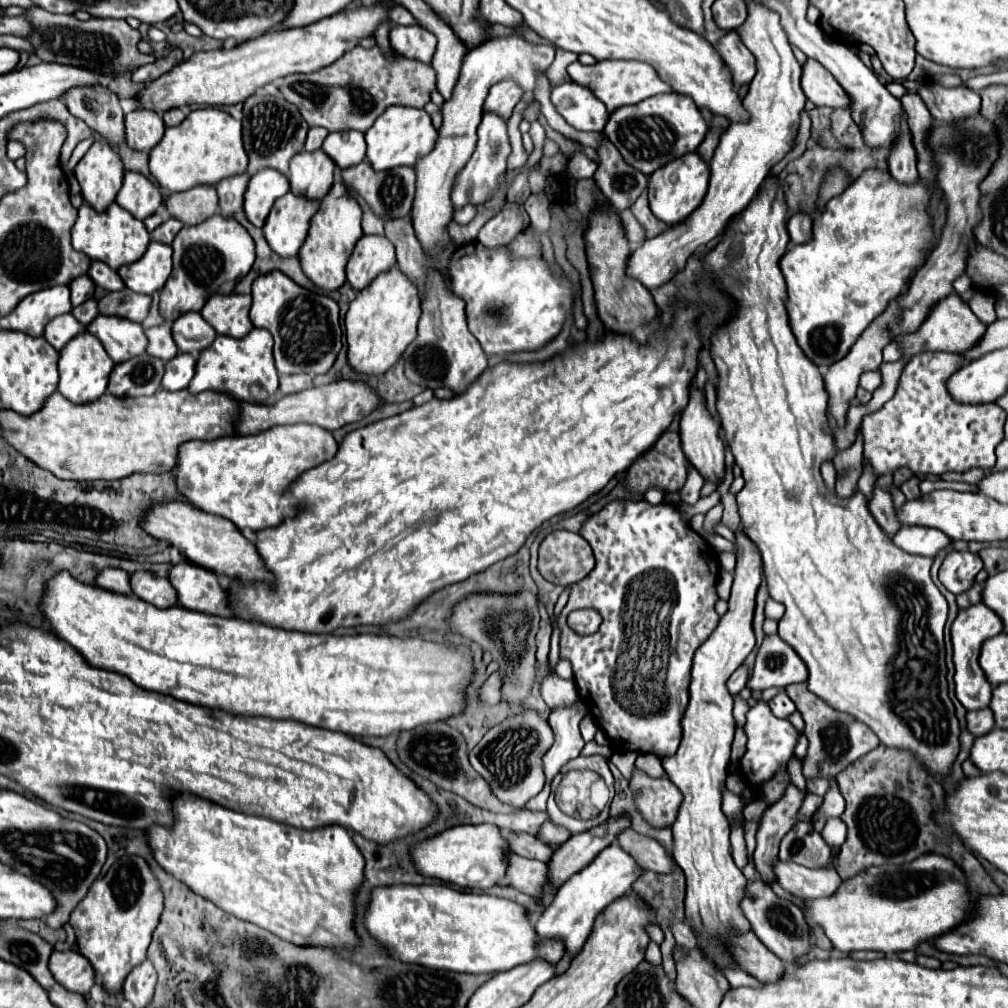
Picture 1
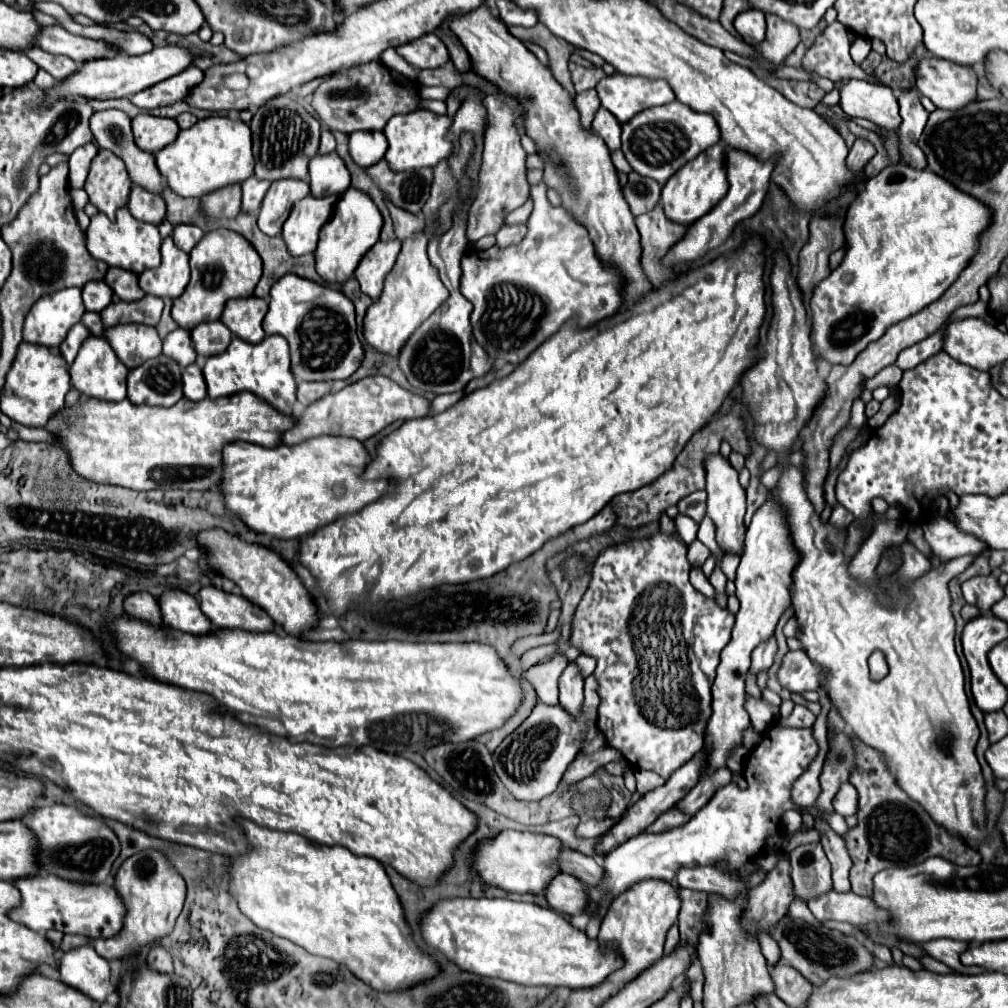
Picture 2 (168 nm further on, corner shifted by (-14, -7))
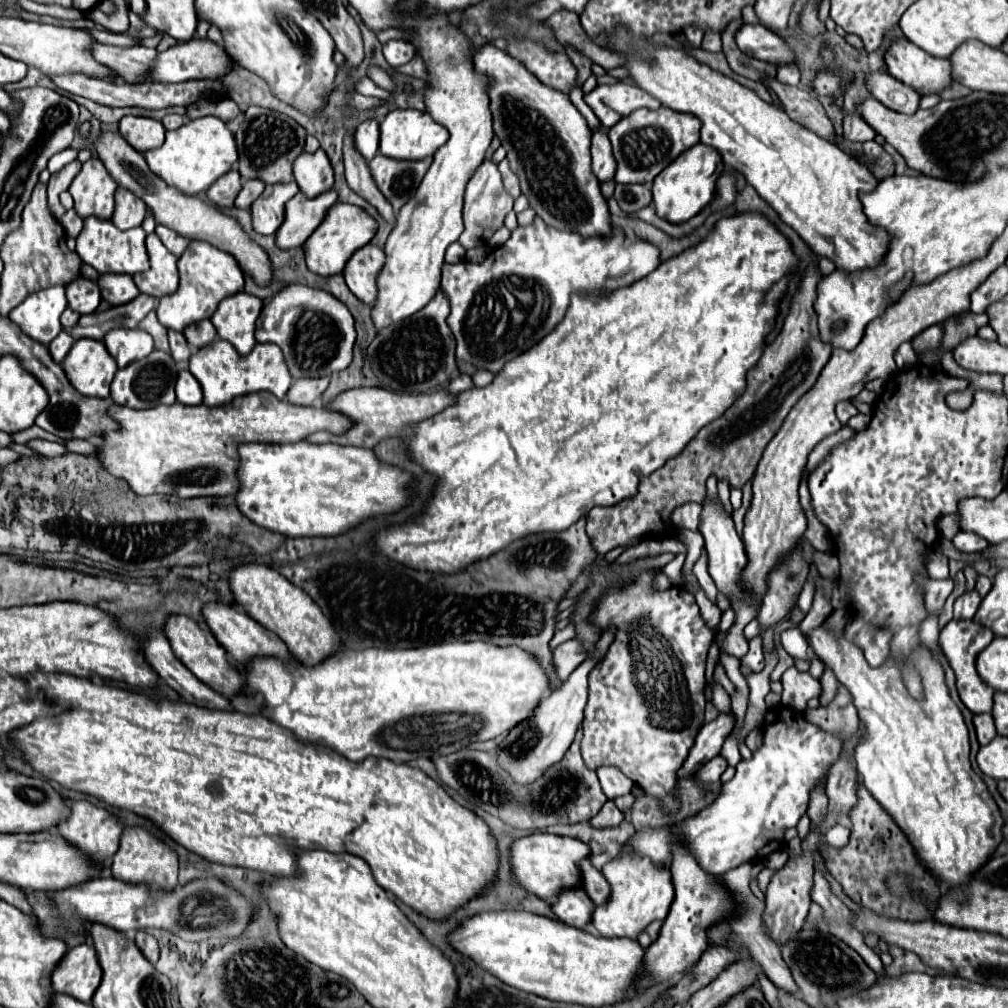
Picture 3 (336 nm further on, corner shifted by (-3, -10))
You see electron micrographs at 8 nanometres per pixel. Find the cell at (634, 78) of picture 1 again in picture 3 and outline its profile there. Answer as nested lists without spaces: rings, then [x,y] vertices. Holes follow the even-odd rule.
[[[617,81],[611,85],[597,85],[591,93],[585,95],[585,103],[593,109],[601,125],[607,129],[611,129],[617,121],[621,121],[623,117],[641,107],[647,109],[661,107],[661,103],[653,95],[625,81]]]

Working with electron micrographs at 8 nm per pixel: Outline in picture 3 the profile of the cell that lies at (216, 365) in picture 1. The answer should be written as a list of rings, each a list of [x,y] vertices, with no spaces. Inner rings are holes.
[[[215,339],[207,347],[199,349],[189,359],[189,371],[199,381],[203,389],[203,405],[225,405],[231,399],[239,395],[249,395],[257,391],[269,391],[277,399],[285,399],[289,387],[291,387],[291,375],[287,371],[287,365],[283,361],[281,349],[273,343],[257,343],[249,355],[239,355],[229,341]]]

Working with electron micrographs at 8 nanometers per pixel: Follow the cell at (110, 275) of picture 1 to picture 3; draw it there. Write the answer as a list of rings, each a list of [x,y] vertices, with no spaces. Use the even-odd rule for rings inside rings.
[[[117,273],[99,275],[97,285],[101,289],[101,297],[111,305],[125,305],[139,295],[139,289],[135,287],[129,275],[117,275]]]

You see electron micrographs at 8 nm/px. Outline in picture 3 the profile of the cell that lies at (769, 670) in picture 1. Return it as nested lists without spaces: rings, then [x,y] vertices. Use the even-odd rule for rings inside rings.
[[[789,667],[783,673],[781,683],[783,683],[781,703],[799,713],[807,709],[807,701],[811,697],[819,697],[821,693],[821,683],[811,673],[801,673],[795,667]]]

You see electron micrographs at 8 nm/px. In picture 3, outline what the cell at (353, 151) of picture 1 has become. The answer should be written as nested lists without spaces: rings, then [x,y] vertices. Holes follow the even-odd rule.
[[[375,119],[363,121],[357,127],[353,141],[355,141],[355,149],[363,155],[363,159],[371,161],[379,149],[379,123]]]

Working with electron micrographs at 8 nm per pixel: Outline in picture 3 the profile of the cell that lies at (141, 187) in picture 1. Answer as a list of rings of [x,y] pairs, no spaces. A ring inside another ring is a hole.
[[[119,187],[115,193],[115,213],[113,213],[113,223],[119,229],[133,229],[139,227],[143,223],[147,215],[147,205],[137,199],[137,195],[133,195],[131,191]]]

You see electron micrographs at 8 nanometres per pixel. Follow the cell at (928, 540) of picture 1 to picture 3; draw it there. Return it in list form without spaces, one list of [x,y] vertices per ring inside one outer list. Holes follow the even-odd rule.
[[[959,531],[955,537],[953,537],[953,545],[961,551],[961,553],[977,553],[977,551],[983,551],[989,547],[989,543],[983,539],[983,537],[977,537],[973,533],[967,533],[967,531]]]

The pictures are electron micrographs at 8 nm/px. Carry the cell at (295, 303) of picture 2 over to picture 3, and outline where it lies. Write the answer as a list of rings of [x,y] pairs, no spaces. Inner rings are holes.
[[[289,283],[265,303],[255,329],[259,343],[275,343],[283,351],[283,359],[293,379],[327,377],[349,367],[353,361],[355,327],[349,309],[323,289],[301,283]]]

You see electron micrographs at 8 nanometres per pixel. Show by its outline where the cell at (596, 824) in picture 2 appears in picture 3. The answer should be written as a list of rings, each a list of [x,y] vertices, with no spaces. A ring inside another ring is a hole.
[[[607,801],[603,805],[603,809],[589,821],[595,829],[607,829],[607,827],[615,827],[623,821],[623,813],[617,809],[617,805],[613,801]]]

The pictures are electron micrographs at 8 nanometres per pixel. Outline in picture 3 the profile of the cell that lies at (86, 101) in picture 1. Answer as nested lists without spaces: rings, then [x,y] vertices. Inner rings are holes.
[[[101,131],[99,137],[93,141],[95,153],[97,157],[105,163],[109,175],[117,181],[119,187],[129,189],[131,193],[135,193],[139,199],[143,199],[147,203],[147,207],[153,211],[153,217],[157,223],[189,237],[189,239],[201,239],[201,241],[209,241],[211,245],[215,245],[221,251],[231,253],[237,261],[241,261],[241,269],[245,273],[251,273],[251,277],[259,283],[259,285],[267,285],[273,277],[271,265],[269,265],[269,257],[267,253],[247,237],[247,233],[241,229],[241,225],[237,221],[233,221],[231,217],[223,215],[221,211],[217,211],[213,205],[201,201],[199,197],[187,197],[183,193],[179,193],[177,189],[165,185],[163,179],[159,179],[157,175],[153,175],[153,171],[147,167],[147,161],[143,157],[143,153],[135,151],[123,137],[121,133],[113,133],[113,131]]]

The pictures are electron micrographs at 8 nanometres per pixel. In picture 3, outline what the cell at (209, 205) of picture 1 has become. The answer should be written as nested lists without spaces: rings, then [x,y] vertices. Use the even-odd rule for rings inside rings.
[[[233,169],[233,171],[225,173],[223,177],[219,177],[217,183],[213,183],[207,189],[207,199],[211,203],[215,203],[217,207],[225,209],[225,207],[233,207],[239,191],[241,191],[241,177],[239,177],[239,171]]]

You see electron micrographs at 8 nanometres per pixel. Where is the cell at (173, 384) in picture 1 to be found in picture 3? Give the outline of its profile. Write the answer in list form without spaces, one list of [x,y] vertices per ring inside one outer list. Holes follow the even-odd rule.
[[[181,371],[175,383],[177,401],[183,405],[199,405],[203,399],[201,385],[197,385],[197,379],[189,371]]]

